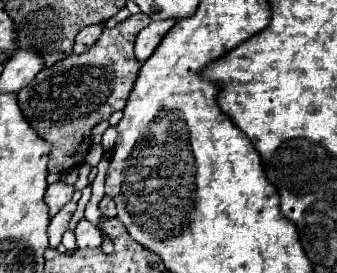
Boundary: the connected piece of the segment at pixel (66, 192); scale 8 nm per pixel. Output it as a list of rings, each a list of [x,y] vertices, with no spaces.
[[[58,181],[54,185],[48,185],[46,205],[50,209],[50,217],[54,217],[72,199],[72,193],[74,193],[74,187],[72,185],[66,185],[62,181]]]

